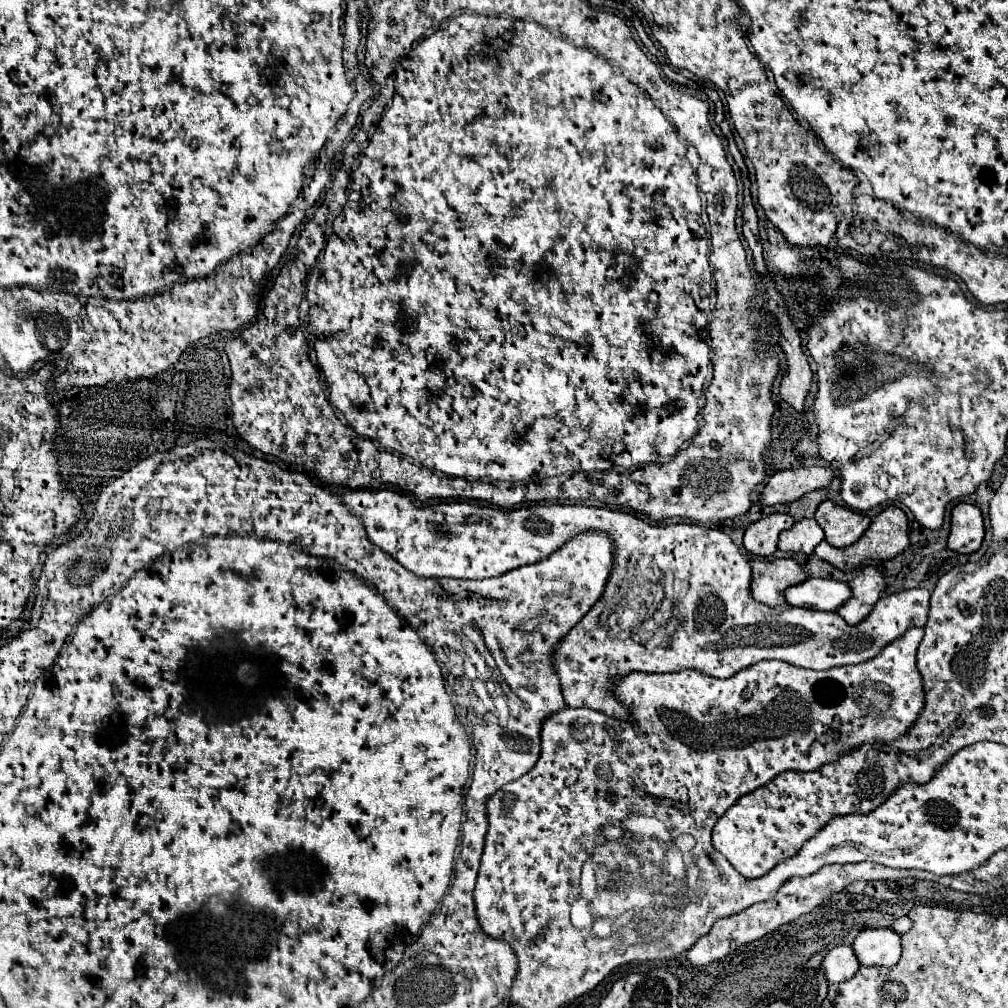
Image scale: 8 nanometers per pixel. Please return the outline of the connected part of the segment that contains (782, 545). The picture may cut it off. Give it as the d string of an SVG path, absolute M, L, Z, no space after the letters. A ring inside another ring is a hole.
M803 519L779 535L779 551L811 555L815 545L823 541L823 529L813 519Z

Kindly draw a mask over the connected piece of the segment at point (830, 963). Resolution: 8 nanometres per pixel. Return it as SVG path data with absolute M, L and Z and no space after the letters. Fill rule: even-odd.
M841 945L841 947L835 947L831 949L825 959L823 959L823 969L827 973L827 979L829 983L841 983L841 981L847 981L851 979L857 969L861 967L855 951L851 945Z

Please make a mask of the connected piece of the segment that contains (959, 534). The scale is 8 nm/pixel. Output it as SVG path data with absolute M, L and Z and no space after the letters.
M959 503L951 513L951 533L947 547L961 555L975 553L983 543L985 527L979 507L971 503Z

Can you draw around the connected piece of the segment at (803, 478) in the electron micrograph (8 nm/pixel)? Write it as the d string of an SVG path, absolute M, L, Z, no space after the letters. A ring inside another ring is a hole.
M799 467L799 469L777 471L763 487L761 503L763 505L793 503L801 499L805 493L827 487L831 479L833 471L829 467Z

